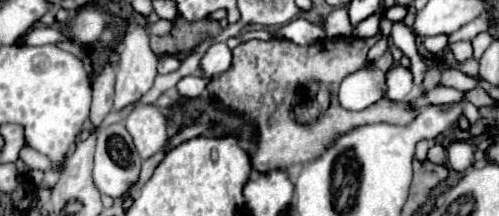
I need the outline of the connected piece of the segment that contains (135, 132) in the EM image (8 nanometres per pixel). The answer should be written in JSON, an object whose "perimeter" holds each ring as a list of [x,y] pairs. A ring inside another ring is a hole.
{"perimeter":[[[154,104],[136,106],[126,118],[126,130],[130,132],[142,160],[156,154],[168,138],[166,116]]]}

